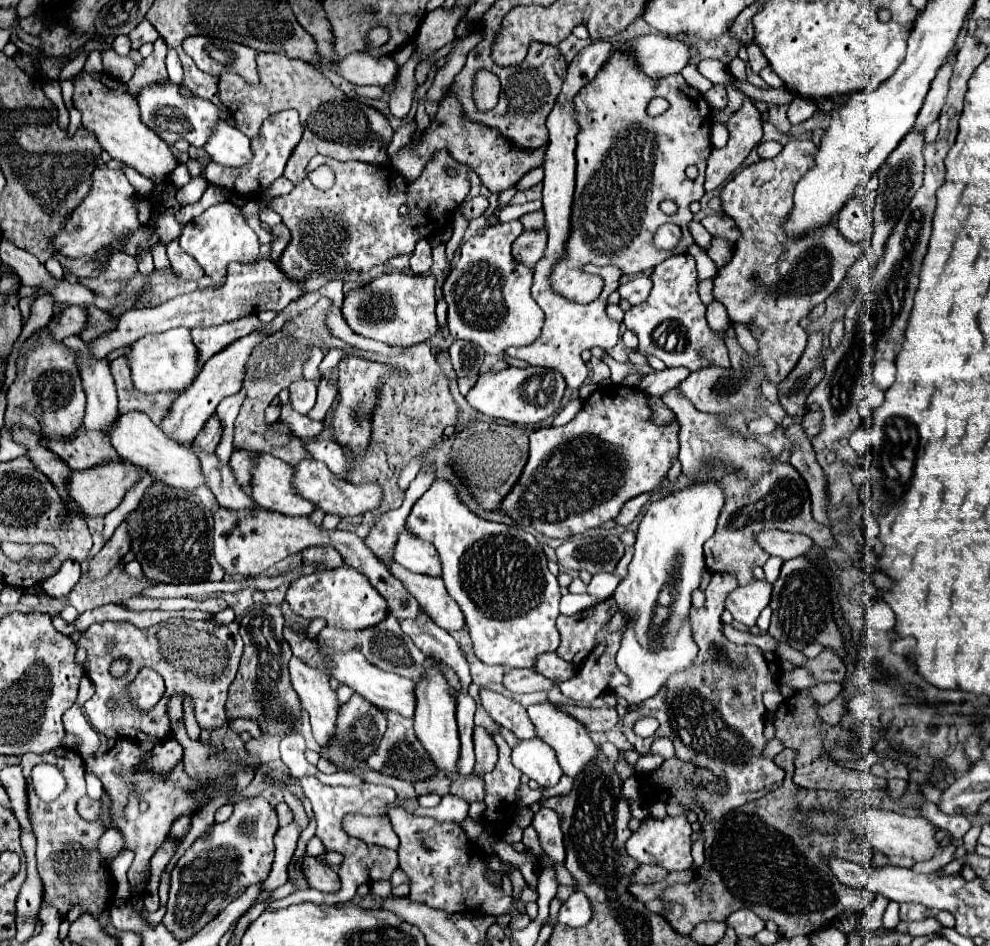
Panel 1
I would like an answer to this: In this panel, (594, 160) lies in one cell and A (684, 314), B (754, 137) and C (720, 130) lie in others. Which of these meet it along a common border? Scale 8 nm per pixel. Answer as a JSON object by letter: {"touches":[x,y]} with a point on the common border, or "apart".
{"A":{"touches":[667,257]},"B":{"touches":[705,170]},"C":{"touches":[709,134]}}

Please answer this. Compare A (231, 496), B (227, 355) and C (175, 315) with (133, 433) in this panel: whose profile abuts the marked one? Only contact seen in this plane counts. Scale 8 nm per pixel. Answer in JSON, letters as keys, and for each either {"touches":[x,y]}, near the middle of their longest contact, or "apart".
{"A":{"touches":[200,463]},"B":{"touches":[172,437]},"C":"apart"}

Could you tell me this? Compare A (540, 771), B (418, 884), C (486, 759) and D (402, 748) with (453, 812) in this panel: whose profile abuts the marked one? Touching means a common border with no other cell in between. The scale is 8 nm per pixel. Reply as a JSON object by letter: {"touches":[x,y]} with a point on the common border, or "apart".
{"A":"apart","B":{"touches":[435,818]},"C":"apart","D":"apart"}

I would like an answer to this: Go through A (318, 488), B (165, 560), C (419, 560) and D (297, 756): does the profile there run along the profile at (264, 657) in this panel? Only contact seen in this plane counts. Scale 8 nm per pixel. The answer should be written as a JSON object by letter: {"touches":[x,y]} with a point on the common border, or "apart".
{"A":"apart","B":"apart","C":"apart","D":{"touches":[290,733]}}

